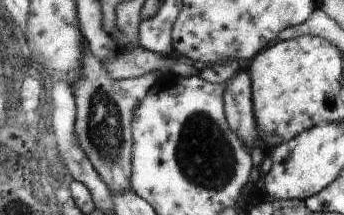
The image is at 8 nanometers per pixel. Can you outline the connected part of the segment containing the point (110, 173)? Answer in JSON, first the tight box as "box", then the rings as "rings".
{"box":[73,43,157,194],"rings":[[[87,43],[83,58],[84,76],[73,84],[76,97],[74,132],[81,151],[101,176],[112,193],[123,194],[130,190],[132,174],[132,119],[146,91],[156,82],[157,75],[148,73],[128,80],[112,80],[106,75],[101,62],[94,58]]]}

